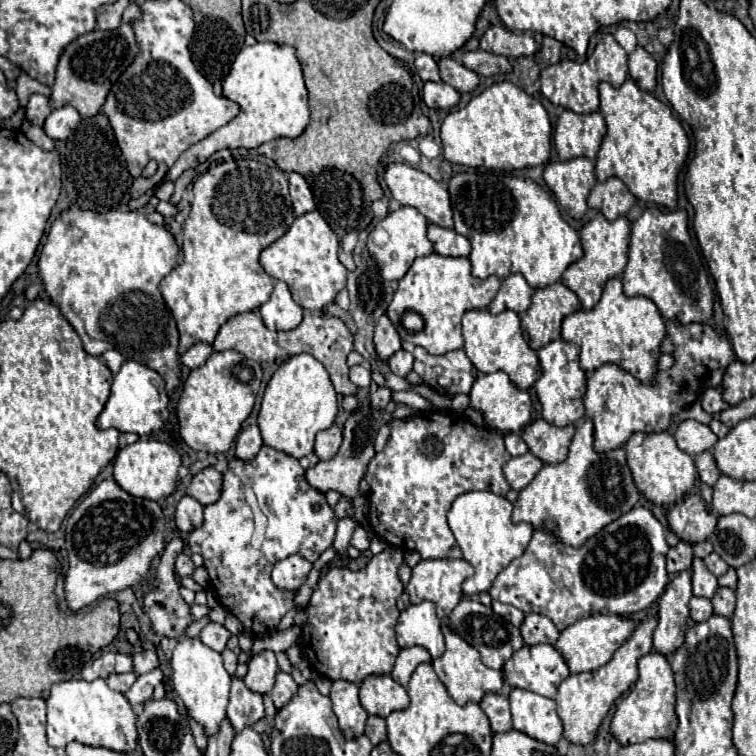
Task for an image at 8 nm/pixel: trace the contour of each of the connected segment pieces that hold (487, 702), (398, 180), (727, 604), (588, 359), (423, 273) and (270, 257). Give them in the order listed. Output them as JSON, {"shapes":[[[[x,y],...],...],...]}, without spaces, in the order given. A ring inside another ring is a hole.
{"shapes":[[[[487,694],[481,700],[481,710],[487,714],[491,722],[491,730],[497,732],[509,732],[511,726],[511,714],[509,714],[509,702],[501,694]]],[[[399,162],[387,168],[385,182],[397,202],[417,208],[431,224],[449,230],[453,228],[449,192],[443,190],[429,174]]],[[[721,586],[721,588],[715,592],[715,596],[711,598],[711,602],[713,602],[713,608],[715,608],[715,614],[717,614],[717,616],[731,618],[733,612],[735,612],[735,590]]],[[[613,278],[605,284],[603,296],[593,310],[577,310],[563,320],[561,336],[579,346],[579,366],[587,376],[603,364],[615,364],[641,380],[641,384],[655,384],[657,360],[661,356],[661,342],[667,336],[667,328],[657,306],[649,298],[627,298],[621,280]]],[[[429,254],[417,258],[409,268],[409,272],[399,280],[395,296],[387,308],[387,316],[397,328],[401,340],[407,340],[415,346],[423,346],[433,356],[443,356],[445,352],[463,348],[461,316],[469,308],[487,310],[493,296],[497,296],[499,292],[499,284],[501,280],[497,276],[491,276],[487,280],[475,278],[471,274],[469,258],[449,258],[449,256]],[[407,312],[415,312],[421,316],[423,320],[421,330],[411,330],[403,326],[403,316]]],[[[313,210],[299,216],[277,242],[261,252],[261,266],[269,276],[283,280],[289,286],[293,300],[301,308],[319,312],[335,302],[335,296],[345,288],[347,282],[347,268],[339,262],[337,254],[339,238],[329,228],[325,218]]]]}

